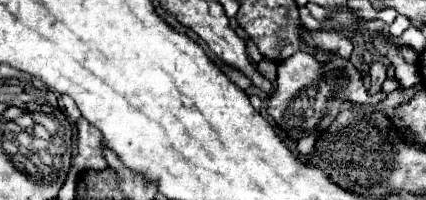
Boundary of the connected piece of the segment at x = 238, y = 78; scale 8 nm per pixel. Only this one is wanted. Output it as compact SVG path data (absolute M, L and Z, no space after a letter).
M222 66L220 69L230 78L231 82L234 82L240 89L246 90L249 86L249 79L246 78L240 71L230 67Z

